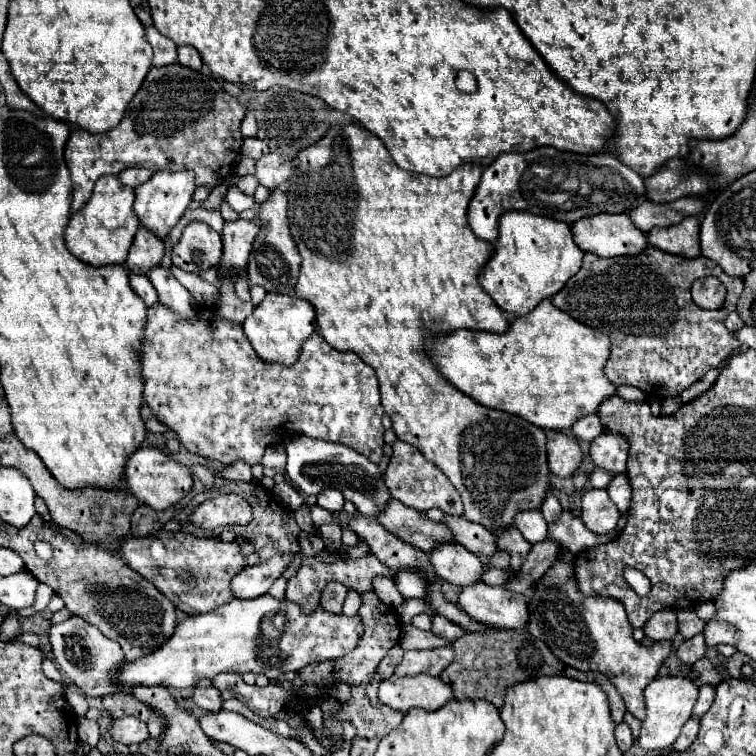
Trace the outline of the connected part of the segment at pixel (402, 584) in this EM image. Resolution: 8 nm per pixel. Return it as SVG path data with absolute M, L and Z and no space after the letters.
M399 571L395 585L397 585L397 589L403 597L423 599L425 593L427 593L427 581L417 571Z

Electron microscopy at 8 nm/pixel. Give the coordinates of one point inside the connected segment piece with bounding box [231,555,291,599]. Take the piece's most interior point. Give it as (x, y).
(252, 582)

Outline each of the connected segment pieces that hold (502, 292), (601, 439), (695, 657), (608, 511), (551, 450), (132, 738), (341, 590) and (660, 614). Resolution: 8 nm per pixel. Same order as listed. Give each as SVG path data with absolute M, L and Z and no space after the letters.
M505 211L499 217L499 237L493 247L495 249L491 259L479 271L479 285L505 313L515 317L527 315L541 299L553 297L567 283L567 279L579 271L581 259L583 259L583 251L573 241L571 225L549 217L539 217L527 211Z
M603 431L589 447L591 463L611 475L625 473L627 461L627 439L623 435Z
M695 635L695 637L691 637L691 639L685 639L679 647L677 647L677 657L679 657L679 661L683 661L685 665L693 665L695 661L699 661L701 657L703 657L703 653L705 653L705 649L707 649L707 645L705 645L705 641L703 641L703 635Z
M589 489L581 497L581 519L595 535L611 533L619 521L619 509L605 489Z
M547 431L547 465L557 477L571 477L579 463L583 451L577 439L563 431Z
M119 717L111 723L111 737L113 741L117 743L123 743L123 745L131 745L131 743L141 743L145 739L149 739L149 731L147 731L147 725L137 719L137 717Z
M329 583L321 591L321 609L327 613L343 613L343 601L349 593L349 587L343 583Z
M673 609L657 611L645 625L643 625L645 637L653 641L669 641L677 633L677 617Z

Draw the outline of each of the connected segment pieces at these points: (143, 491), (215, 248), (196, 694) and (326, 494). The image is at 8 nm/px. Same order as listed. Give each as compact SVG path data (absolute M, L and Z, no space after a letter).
M139 447L125 465L125 473L123 473L123 485L125 489L137 497L139 503L149 505L157 511L163 511L171 505L175 505L193 485L193 477L191 477L191 469L169 459L167 455L163 455L159 449L155 447Z
M191 221L173 249L173 263L189 273L215 267L221 259L221 235L203 221Z
M195 687L191 699L205 711L221 711L221 693L215 687Z
M327 487L327 489L323 489L319 495L317 495L317 505L319 507L323 507L323 509L329 509L329 511L333 511L333 513L337 513L337 511L341 511L343 509L343 495L341 495L341 491L337 491L335 487Z

